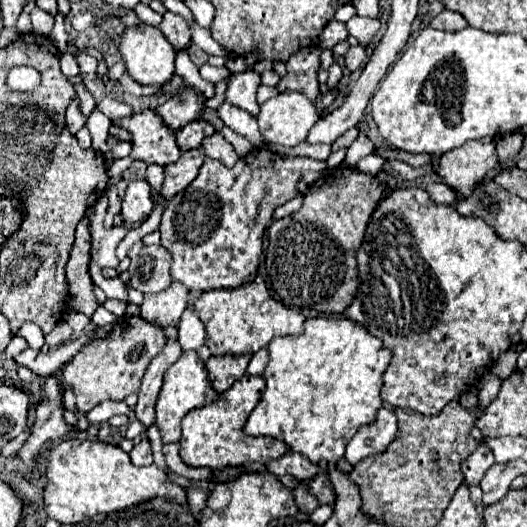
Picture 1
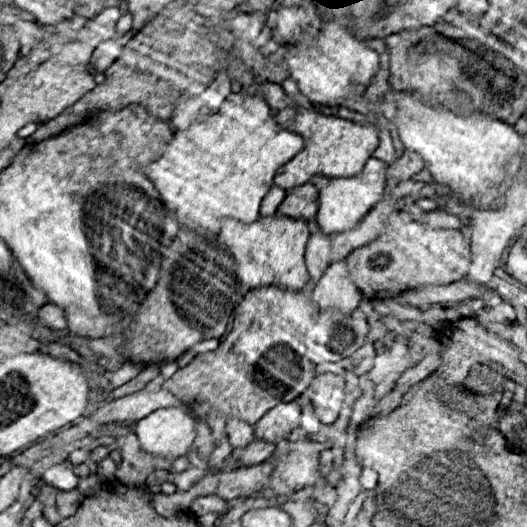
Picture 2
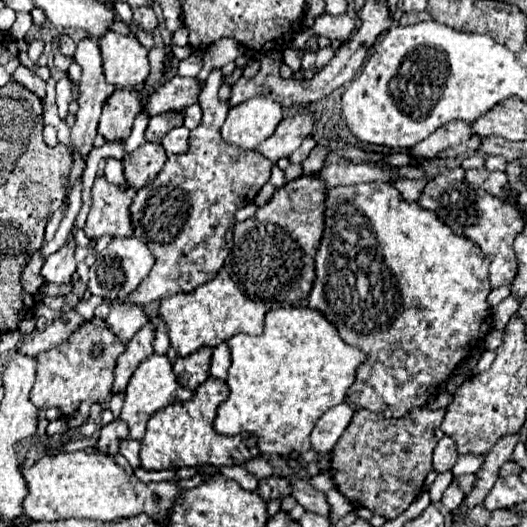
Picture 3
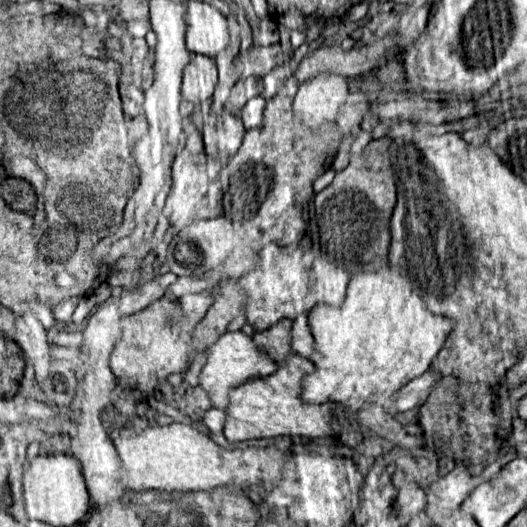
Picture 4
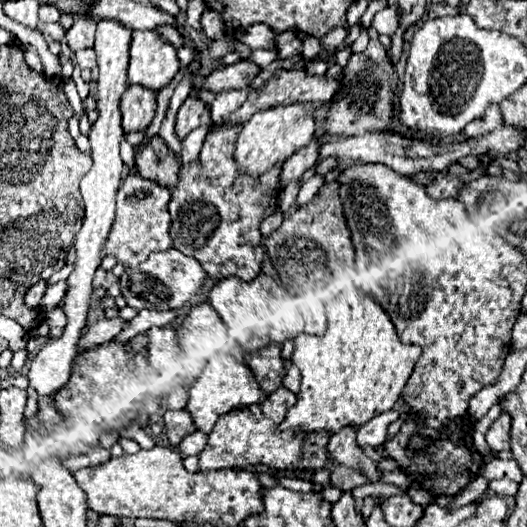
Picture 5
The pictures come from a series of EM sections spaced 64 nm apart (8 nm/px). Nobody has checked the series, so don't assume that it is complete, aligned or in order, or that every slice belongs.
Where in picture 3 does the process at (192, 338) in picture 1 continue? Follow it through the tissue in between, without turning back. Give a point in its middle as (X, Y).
(162, 342)

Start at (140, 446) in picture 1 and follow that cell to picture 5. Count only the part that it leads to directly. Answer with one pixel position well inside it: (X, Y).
(180, 425)

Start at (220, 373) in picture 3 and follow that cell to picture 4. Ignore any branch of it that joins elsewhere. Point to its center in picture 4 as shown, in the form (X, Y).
(304, 343)

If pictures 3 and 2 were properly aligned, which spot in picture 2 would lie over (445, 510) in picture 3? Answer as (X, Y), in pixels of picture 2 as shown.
(121, 6)

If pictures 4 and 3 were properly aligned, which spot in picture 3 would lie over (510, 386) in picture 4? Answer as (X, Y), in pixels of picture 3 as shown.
(425, 425)

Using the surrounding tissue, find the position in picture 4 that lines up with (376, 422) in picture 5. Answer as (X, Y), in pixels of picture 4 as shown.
(405, 390)

